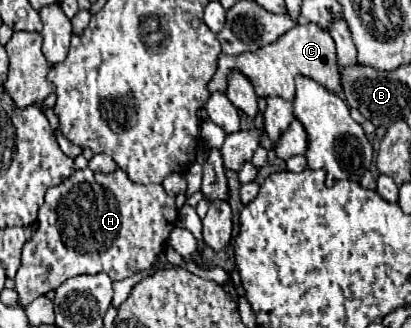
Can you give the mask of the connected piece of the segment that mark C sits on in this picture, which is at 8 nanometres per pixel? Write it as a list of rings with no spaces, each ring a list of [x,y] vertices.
[[[296,24],[292,30],[288,30],[284,36],[280,36],[274,44],[268,44],[256,52],[246,52],[242,56],[226,56],[220,54],[218,60],[218,70],[212,78],[212,82],[208,84],[210,92],[224,92],[226,90],[226,78],[230,70],[240,70],[242,74],[246,74],[250,78],[250,82],[256,88],[256,94],[262,98],[268,96],[282,96],[286,100],[294,98],[294,78],[298,74],[308,76],[312,80],[316,80],[318,84],[322,84],[328,92],[342,92],[342,84],[340,84],[340,72],[336,66],[336,48],[334,48],[334,40],[328,32],[322,32],[316,24],[306,24],[300,26]]]

